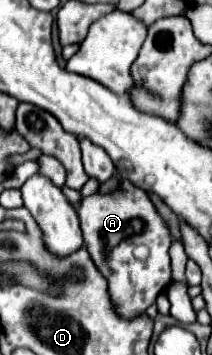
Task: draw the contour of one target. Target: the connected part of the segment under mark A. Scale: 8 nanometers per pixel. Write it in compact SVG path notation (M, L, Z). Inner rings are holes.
M120 179L120 193L94 193L90 197L84 197L78 209L78 217L88 251L94 263L100 267L100 273L108 279L110 295L116 303L116 309L120 309L124 317L144 313L156 301L158 293L162 293L162 289L166 289L166 285L170 285L172 281L172 267L168 255L172 233L168 229L168 223L156 211L148 193L138 187L132 187L132 183L126 183L126 179ZM136 245L146 245L150 249L146 261L138 261L134 257L132 249Z

